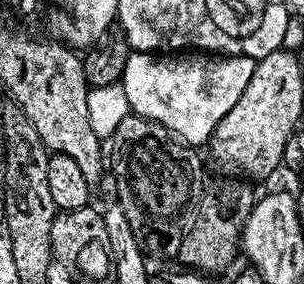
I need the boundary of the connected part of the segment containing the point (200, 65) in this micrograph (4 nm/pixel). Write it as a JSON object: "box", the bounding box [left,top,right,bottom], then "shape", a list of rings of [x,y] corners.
{"box":[120,51,255,145],"shape":[[[135,51],[128,57],[120,84],[133,114],[154,119],[161,127],[170,128],[187,145],[206,145],[214,127],[226,116],[228,109],[240,101],[240,93],[244,93],[248,81],[252,81],[255,60],[243,55],[219,57],[214,53],[195,56],[195,59],[162,57],[157,63],[151,52]]]}

